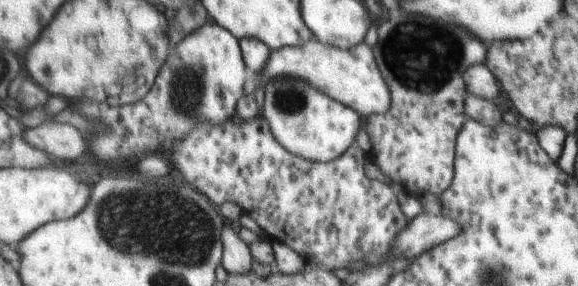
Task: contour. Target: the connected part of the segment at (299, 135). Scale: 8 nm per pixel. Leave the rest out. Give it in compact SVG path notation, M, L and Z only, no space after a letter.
M278 79L274 83L267 83L264 88L265 106L261 109L261 115L266 119L276 142L291 155L320 162L338 158L355 142L358 129L362 129L362 117L357 112L302 81Z

